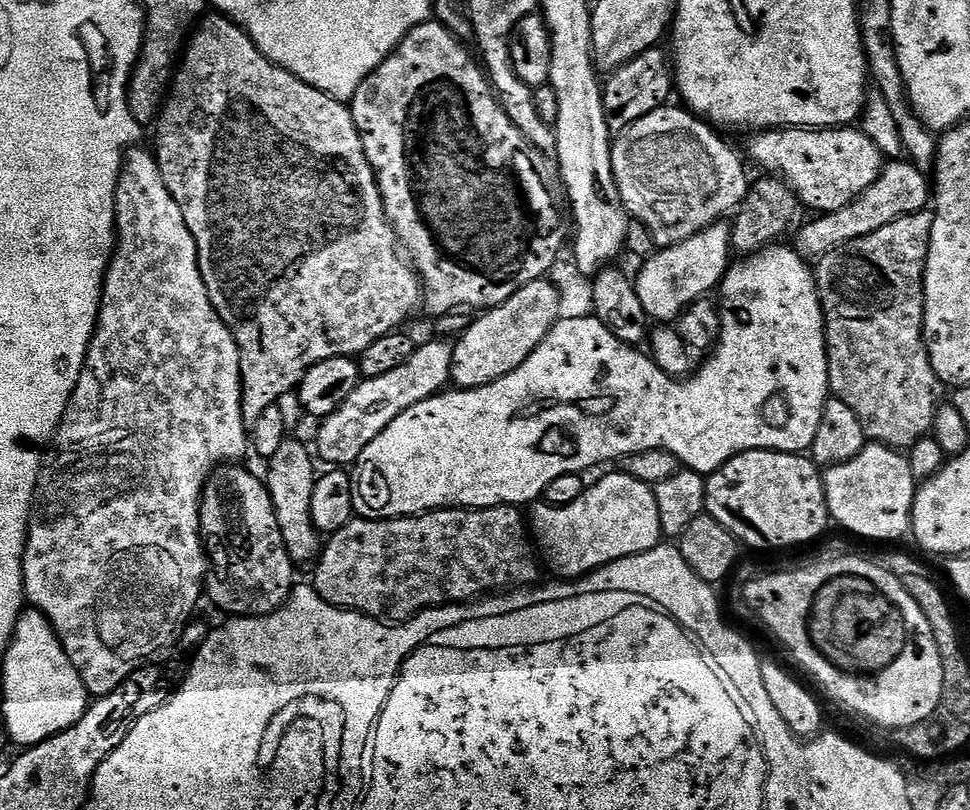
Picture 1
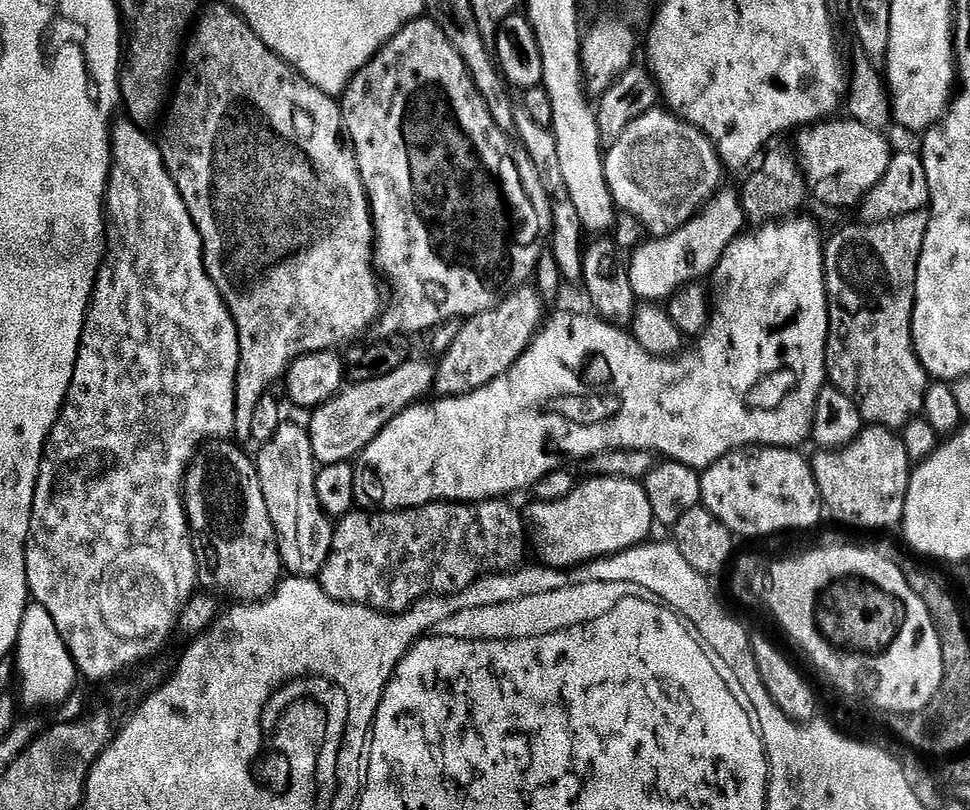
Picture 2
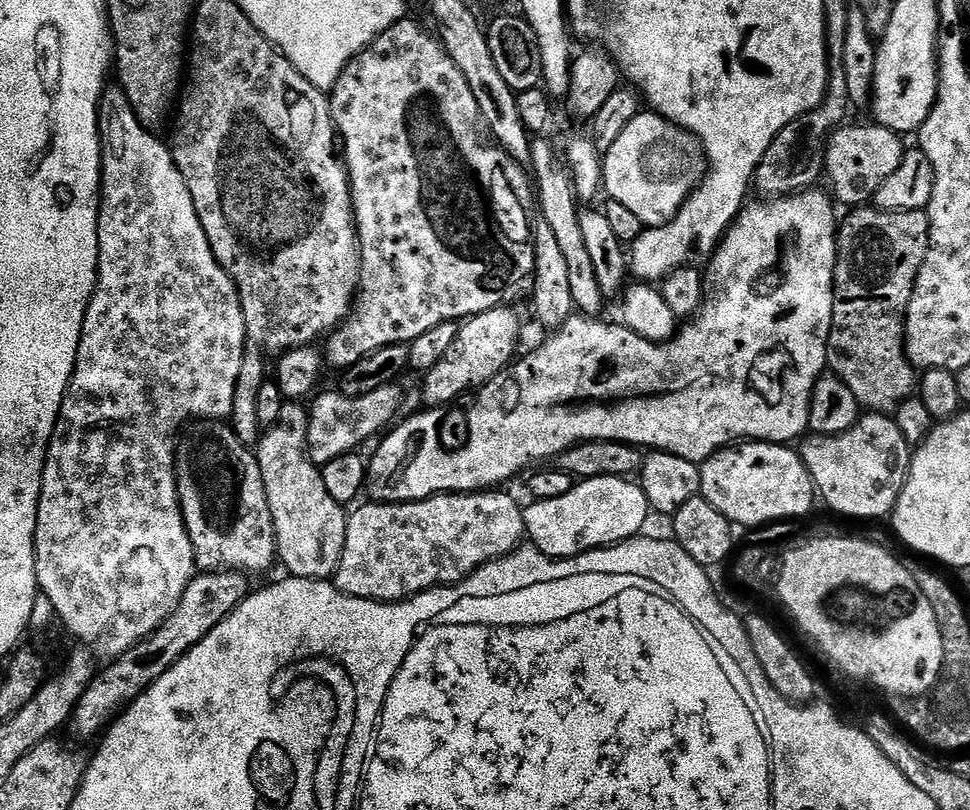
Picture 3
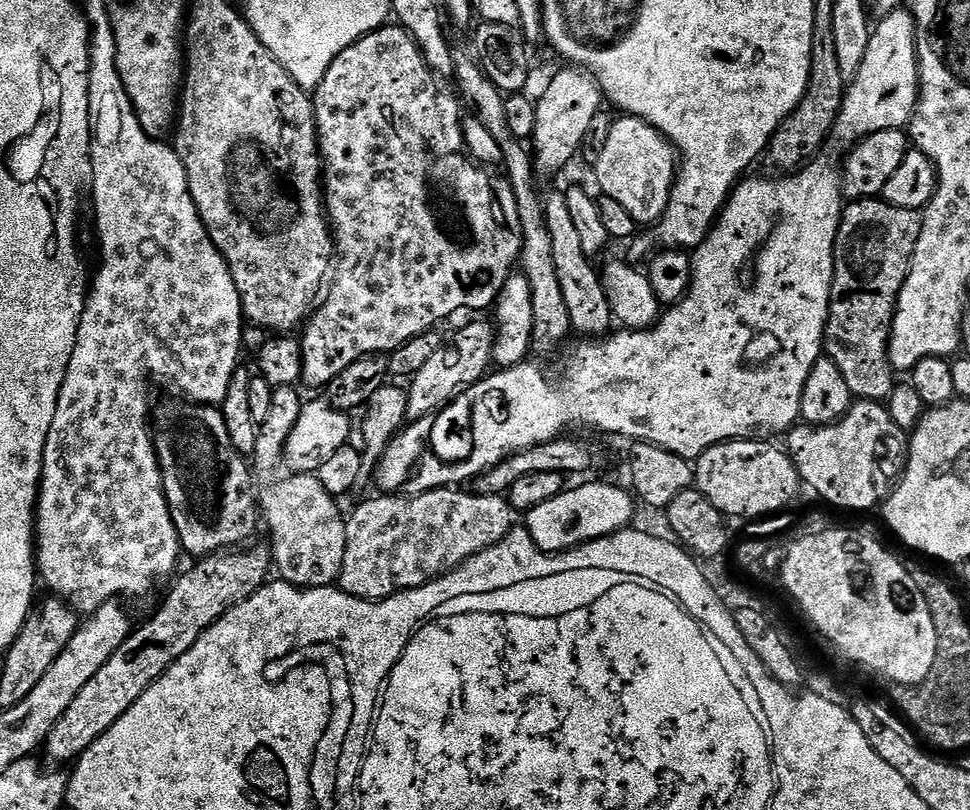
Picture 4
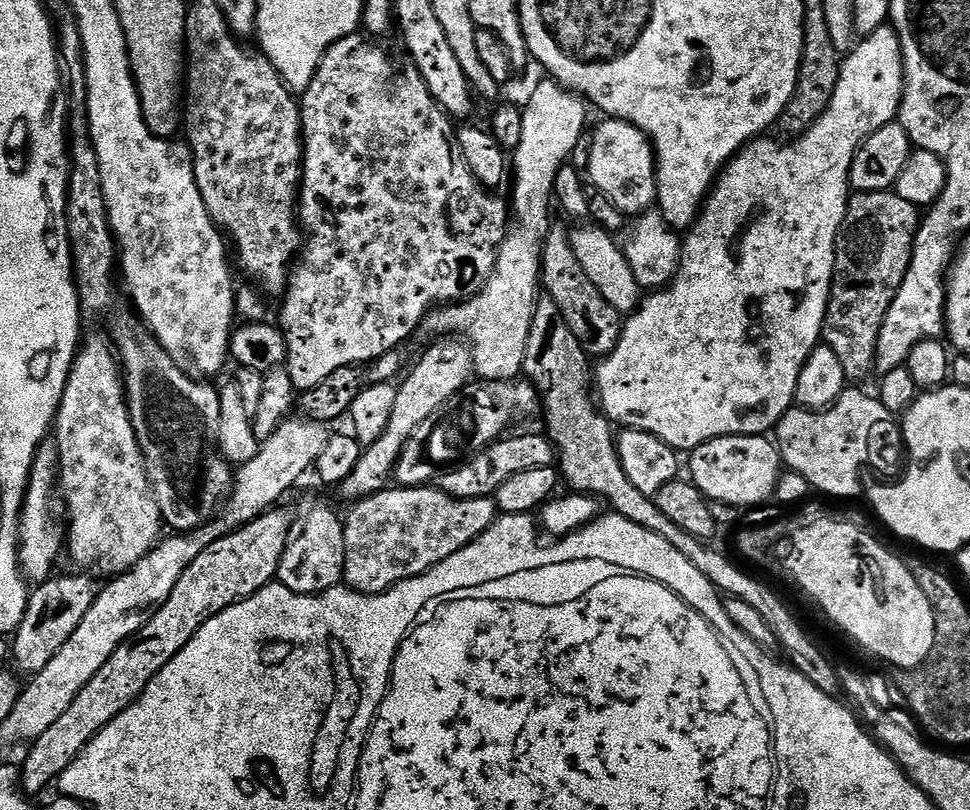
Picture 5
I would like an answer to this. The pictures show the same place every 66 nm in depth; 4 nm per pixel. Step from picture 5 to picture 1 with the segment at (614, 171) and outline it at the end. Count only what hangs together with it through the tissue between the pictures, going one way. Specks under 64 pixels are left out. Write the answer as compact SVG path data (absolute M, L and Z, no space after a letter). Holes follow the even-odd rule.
M665 106L646 114L617 135L612 145L614 178L624 209L631 219L649 229L657 249L686 242L686 238L706 230L711 224L719 224L731 217L750 191L750 179L744 173L744 164L739 154L720 137L723 135L713 125L683 107L672 107Z

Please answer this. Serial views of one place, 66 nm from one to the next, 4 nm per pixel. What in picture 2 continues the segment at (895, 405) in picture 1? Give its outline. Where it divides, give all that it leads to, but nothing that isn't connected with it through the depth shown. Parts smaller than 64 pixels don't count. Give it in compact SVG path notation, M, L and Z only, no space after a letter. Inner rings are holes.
M927 211L911 212L905 216L899 216L893 220L883 220L877 224L865 224L855 222L849 228L836 232L827 237L824 245L824 281L826 282L826 294L828 295L828 341L826 342L826 354L824 355L824 371L831 387L842 390L854 406L858 406L858 414L862 414L865 425L877 424L883 428L901 430L924 411L926 394L930 377L928 371L922 366L918 354L914 350L914 338L912 337L912 315L914 314L914 298L916 297L916 275L918 274L918 262L922 254L922 242L926 242L926 230L928 229Z

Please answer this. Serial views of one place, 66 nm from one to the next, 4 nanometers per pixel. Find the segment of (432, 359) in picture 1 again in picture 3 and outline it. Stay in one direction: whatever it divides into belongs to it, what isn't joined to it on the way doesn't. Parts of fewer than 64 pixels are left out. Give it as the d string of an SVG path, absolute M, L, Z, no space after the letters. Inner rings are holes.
M393 382L378 390L370 390L365 396L346 396L340 390L321 391L311 401L308 418L308 450L313 464L323 466L334 462L334 458L342 458L347 452L356 452L359 444L366 443L371 436L379 437L397 419L396 411L404 400L400 386Z

